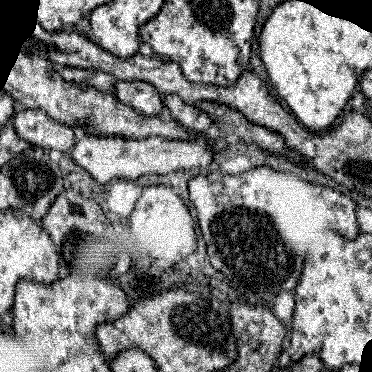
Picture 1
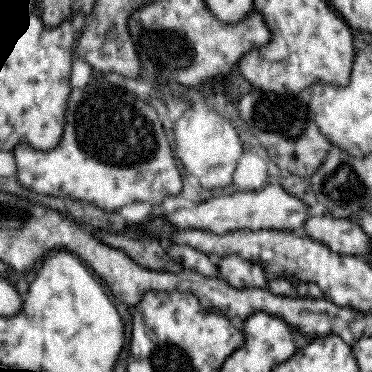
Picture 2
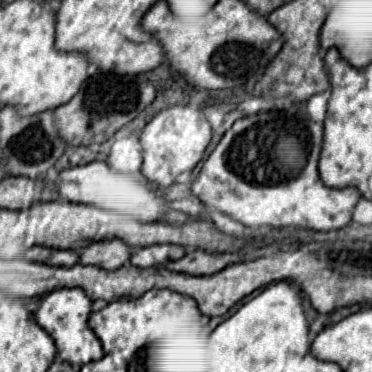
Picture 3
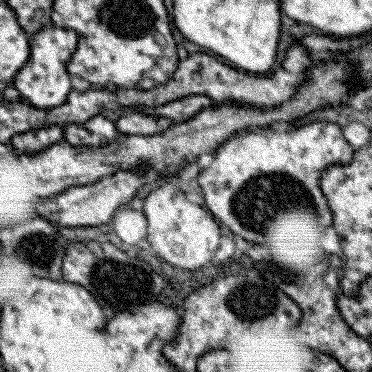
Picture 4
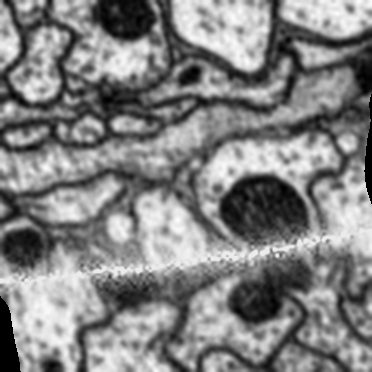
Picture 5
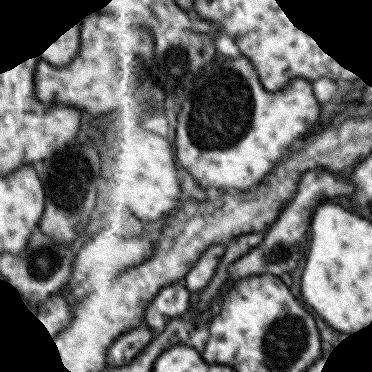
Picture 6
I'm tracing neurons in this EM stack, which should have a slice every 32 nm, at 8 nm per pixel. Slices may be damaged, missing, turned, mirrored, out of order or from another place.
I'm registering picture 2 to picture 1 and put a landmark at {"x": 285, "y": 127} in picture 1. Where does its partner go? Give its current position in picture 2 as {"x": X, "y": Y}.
{"x": 91, "y": 251}

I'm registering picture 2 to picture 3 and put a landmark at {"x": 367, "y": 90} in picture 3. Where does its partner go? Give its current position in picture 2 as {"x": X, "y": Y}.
{"x": 36, "y": 45}

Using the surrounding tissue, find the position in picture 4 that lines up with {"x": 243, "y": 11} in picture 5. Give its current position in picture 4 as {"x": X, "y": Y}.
{"x": 247, "y": 8}

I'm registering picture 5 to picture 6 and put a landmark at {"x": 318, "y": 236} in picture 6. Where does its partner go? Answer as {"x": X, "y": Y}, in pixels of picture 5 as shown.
{"x": 229, "y": 56}

